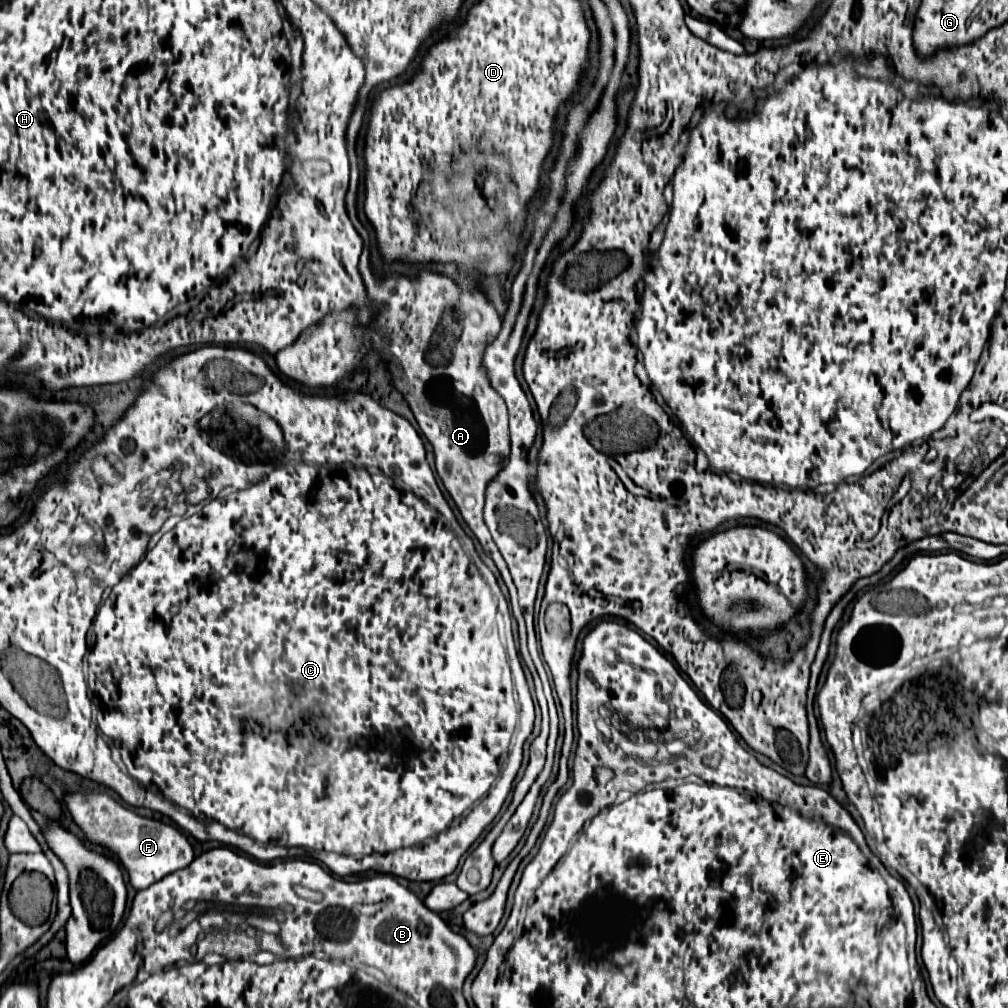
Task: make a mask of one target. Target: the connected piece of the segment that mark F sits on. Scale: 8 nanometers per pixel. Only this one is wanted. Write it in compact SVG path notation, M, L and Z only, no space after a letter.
M75 793L67 795L65 803L73 815L73 821L79 825L83 839L115 855L119 865L127 871L129 883L135 891L147 889L149 885L161 881L165 875L183 869L193 861L193 849L183 833L161 821L157 823L155 819L135 815L105 793Z

